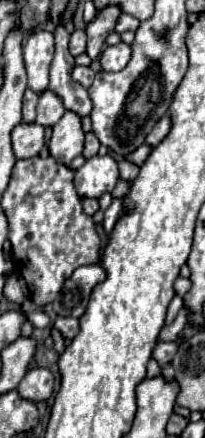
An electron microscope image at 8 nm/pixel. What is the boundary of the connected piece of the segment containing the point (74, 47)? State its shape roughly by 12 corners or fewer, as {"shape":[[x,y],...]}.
{"shape":[[73,31],[69,41],[71,55],[85,53],[85,31]]}

